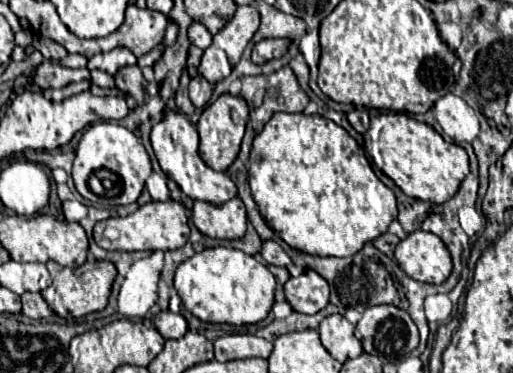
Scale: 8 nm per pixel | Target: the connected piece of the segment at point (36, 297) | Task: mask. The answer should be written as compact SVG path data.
M24 293L22 295L22 313L30 319L46 319L52 315L52 309L44 303L40 293Z

